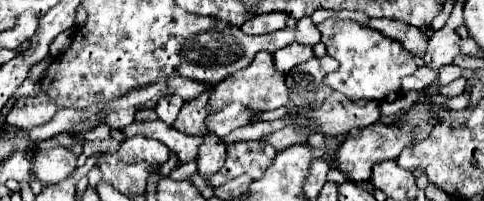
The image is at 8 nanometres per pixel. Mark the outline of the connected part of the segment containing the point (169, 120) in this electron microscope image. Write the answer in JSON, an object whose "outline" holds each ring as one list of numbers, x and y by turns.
{"outline":[[162,96,162,100,158,100,154,110,156,110,156,114,162,122,172,126,178,112,180,112,180,108,182,108,182,104,184,104,184,100,180,96]]}

